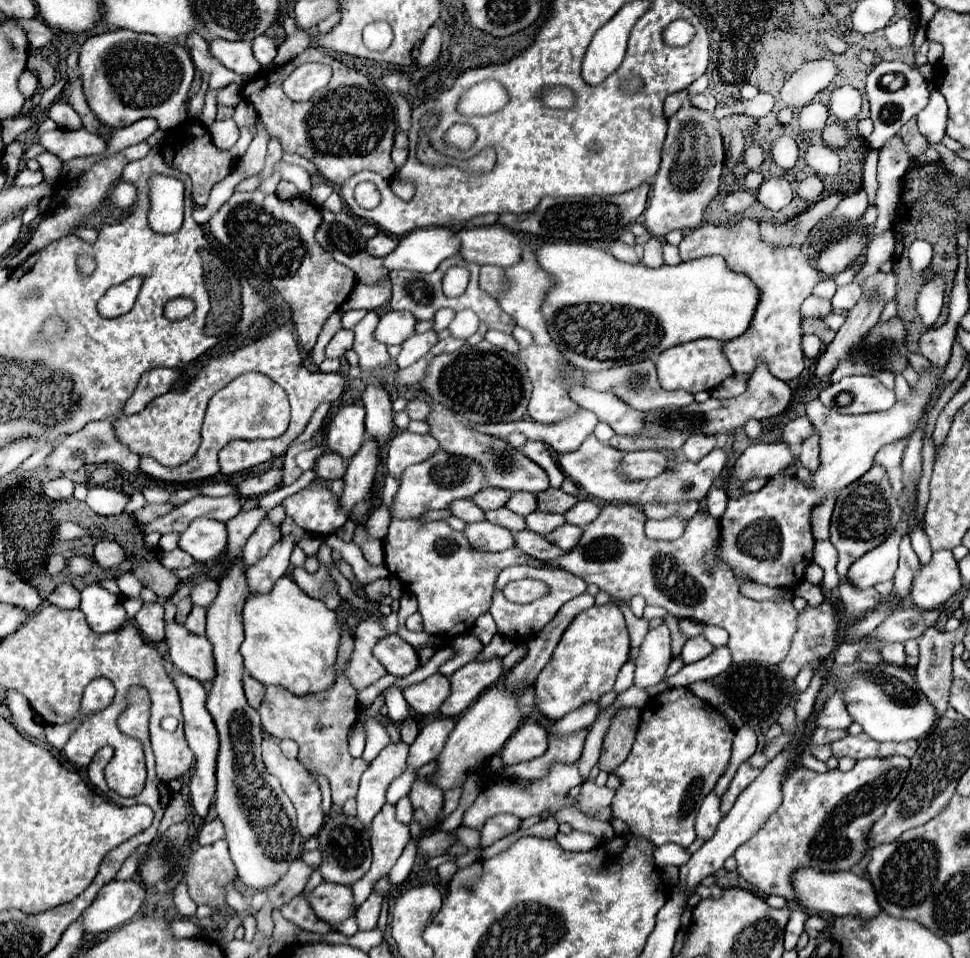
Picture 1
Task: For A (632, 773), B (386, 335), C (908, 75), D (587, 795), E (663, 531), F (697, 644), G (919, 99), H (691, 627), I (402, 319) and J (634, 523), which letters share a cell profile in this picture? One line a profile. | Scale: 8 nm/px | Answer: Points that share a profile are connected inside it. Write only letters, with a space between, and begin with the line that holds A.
A
B I
C G
D
E
F
H
J

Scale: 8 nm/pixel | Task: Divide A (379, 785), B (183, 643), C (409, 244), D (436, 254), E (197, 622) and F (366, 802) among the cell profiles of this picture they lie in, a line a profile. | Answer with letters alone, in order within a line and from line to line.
A F
B
C D
E

